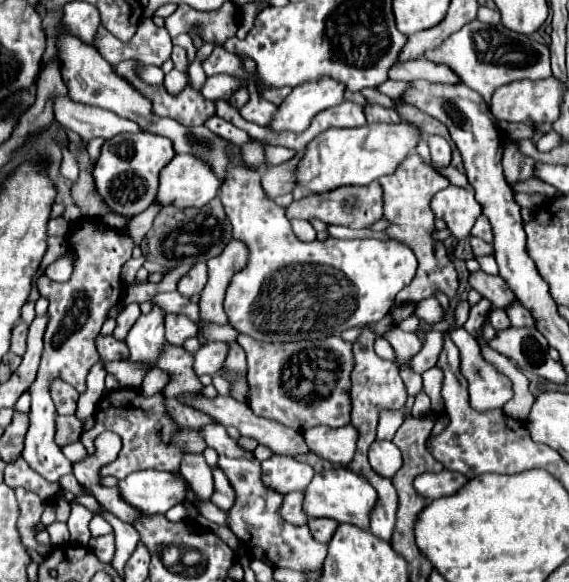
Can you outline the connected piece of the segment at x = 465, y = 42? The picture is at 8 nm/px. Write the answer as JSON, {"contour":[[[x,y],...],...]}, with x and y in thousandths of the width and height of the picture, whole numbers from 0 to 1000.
{"contour":[[[833,34],[812,52],[798,55],[773,82],[756,86],[749,100],[759,107],[787,107],[787,113],[794,113],[794,120],[801,120],[801,127],[815,134],[815,144],[837,155],[858,182],[868,155],[896,144],[900,137],[953,137],[970,131],[967,82],[960,76],[949,76],[924,58],[893,52],[882,41],[861,45],[844,34]]]}

